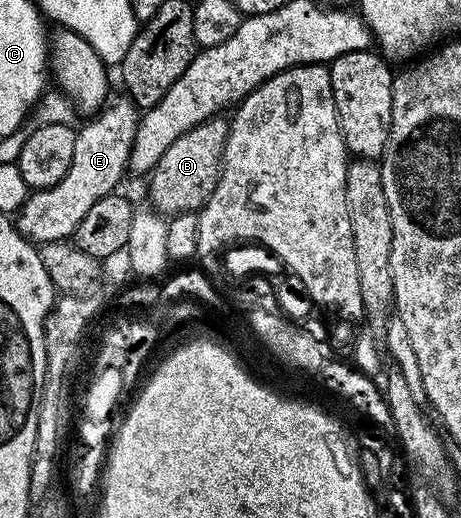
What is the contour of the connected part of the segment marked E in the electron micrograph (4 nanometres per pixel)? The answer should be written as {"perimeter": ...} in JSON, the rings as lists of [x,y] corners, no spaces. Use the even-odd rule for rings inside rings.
{"perimeter":[[[114,98],[106,102],[85,128],[75,137],[75,157],[71,157],[71,169],[63,181],[42,191],[33,191],[20,211],[16,212],[17,230],[34,244],[59,243],[68,240],[76,231],[79,221],[87,217],[91,205],[118,190],[117,182],[127,175],[131,145],[135,145],[135,133],[139,122],[138,108],[128,98]]]}

